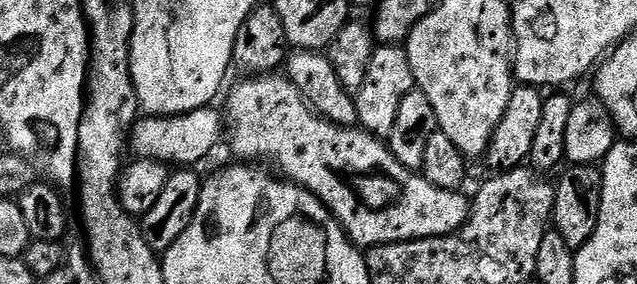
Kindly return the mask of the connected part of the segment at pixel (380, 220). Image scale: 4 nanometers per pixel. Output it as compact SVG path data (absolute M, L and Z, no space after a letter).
M255 74L250 78L243 78L243 81L232 90L228 91L227 96L227 112L225 111L225 136L229 141L231 139L231 148L236 152L238 159L243 162L259 162L255 160L271 159L277 167L280 168L282 175L286 177L292 184L298 184L299 187L309 190L317 199L330 208L332 216L338 220L344 232L350 238L351 243L360 250L368 248L376 248L378 244L396 244L402 240L424 240L426 236L450 236L453 232L458 232L467 222L468 216L471 214L471 200L463 197L462 191L450 192L449 190L441 190L437 186L433 186L418 171L401 166L401 162L395 160L394 154L390 147L380 137L370 136L358 126L340 126L338 124L330 124L323 117L318 116L315 112L307 107L303 96L291 85L291 81L283 74Z

